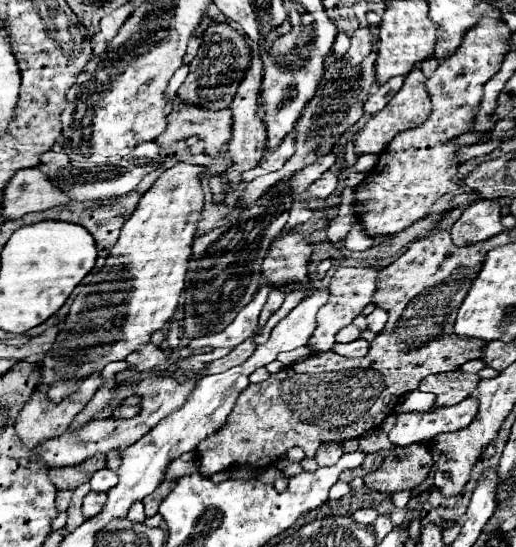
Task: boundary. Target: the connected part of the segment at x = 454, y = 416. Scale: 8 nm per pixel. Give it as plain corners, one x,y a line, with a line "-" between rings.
467,398
457,406
435,408
433,412
425,414
399,414
395,426
389,432
389,440
395,446
409,446
413,442
431,440
437,434
457,432
469,426
479,410
479,400

